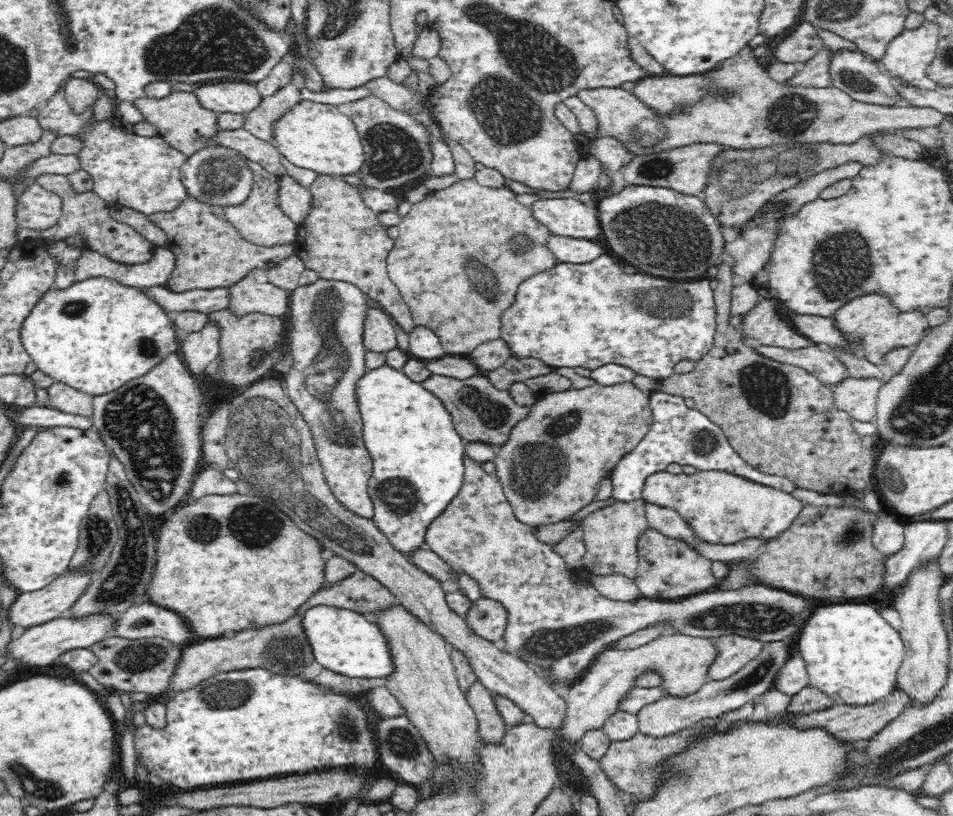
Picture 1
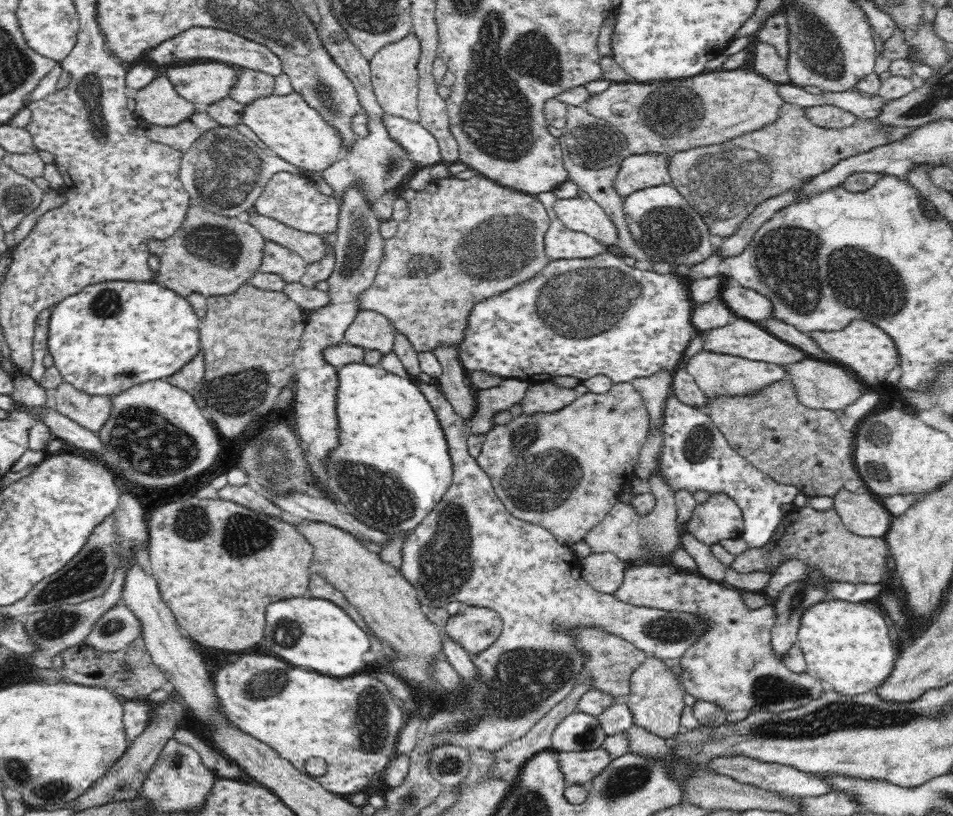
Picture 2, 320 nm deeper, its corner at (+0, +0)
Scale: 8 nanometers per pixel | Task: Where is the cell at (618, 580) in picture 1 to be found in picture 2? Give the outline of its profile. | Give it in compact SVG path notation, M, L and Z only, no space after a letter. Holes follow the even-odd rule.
M592 553L578 562L583 580L594 590L608 595L612 595L620 588L628 566L611 553Z

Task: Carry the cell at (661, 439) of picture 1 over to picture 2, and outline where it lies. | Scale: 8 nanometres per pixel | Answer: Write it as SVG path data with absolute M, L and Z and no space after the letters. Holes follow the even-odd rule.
M674 396L666 400L662 429L663 442L658 469L667 485L675 493L686 490L692 496L698 491L708 492L710 495L728 495L742 511L745 523L742 537L749 547L762 550L770 544L786 514L782 506L792 504L800 489L778 482L758 470L728 444L707 411L684 404Z

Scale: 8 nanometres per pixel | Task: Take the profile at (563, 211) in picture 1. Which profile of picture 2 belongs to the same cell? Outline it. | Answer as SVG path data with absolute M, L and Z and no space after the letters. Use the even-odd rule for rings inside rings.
M591 199L558 200L553 209L566 228L585 232L607 246L618 244L618 231L609 213Z

